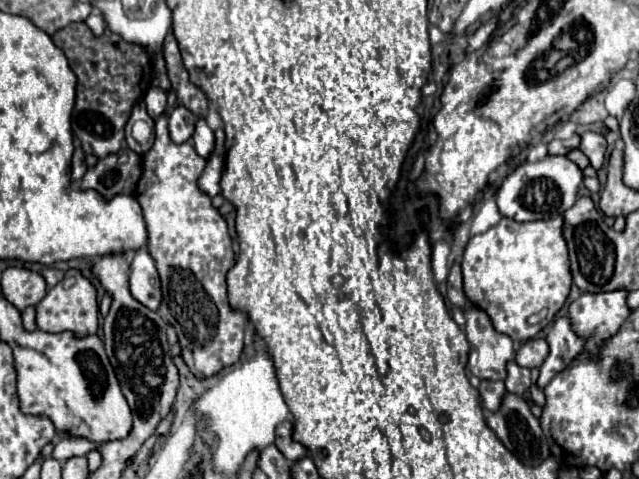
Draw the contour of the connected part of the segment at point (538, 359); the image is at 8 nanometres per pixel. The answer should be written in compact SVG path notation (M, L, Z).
M533 338L521 346L521 350L515 356L515 362L519 366L525 366L525 368L535 368L535 366L543 364L547 354L549 354L547 342L543 338Z

